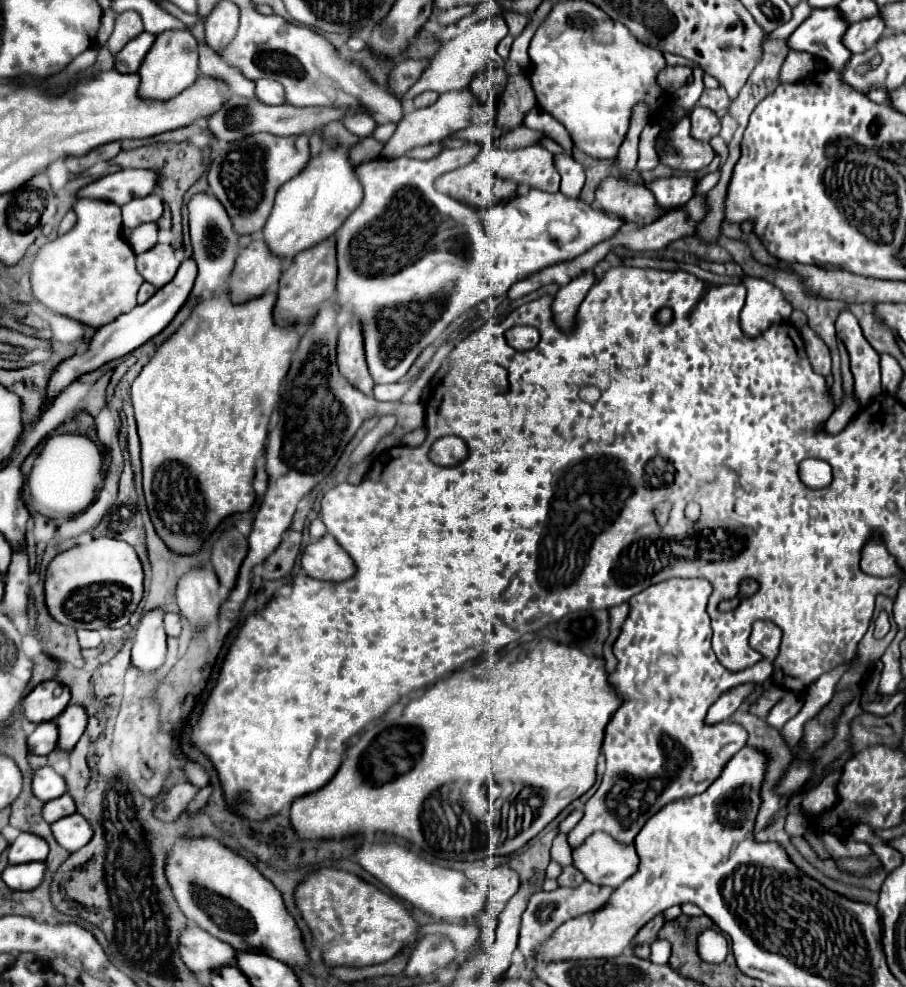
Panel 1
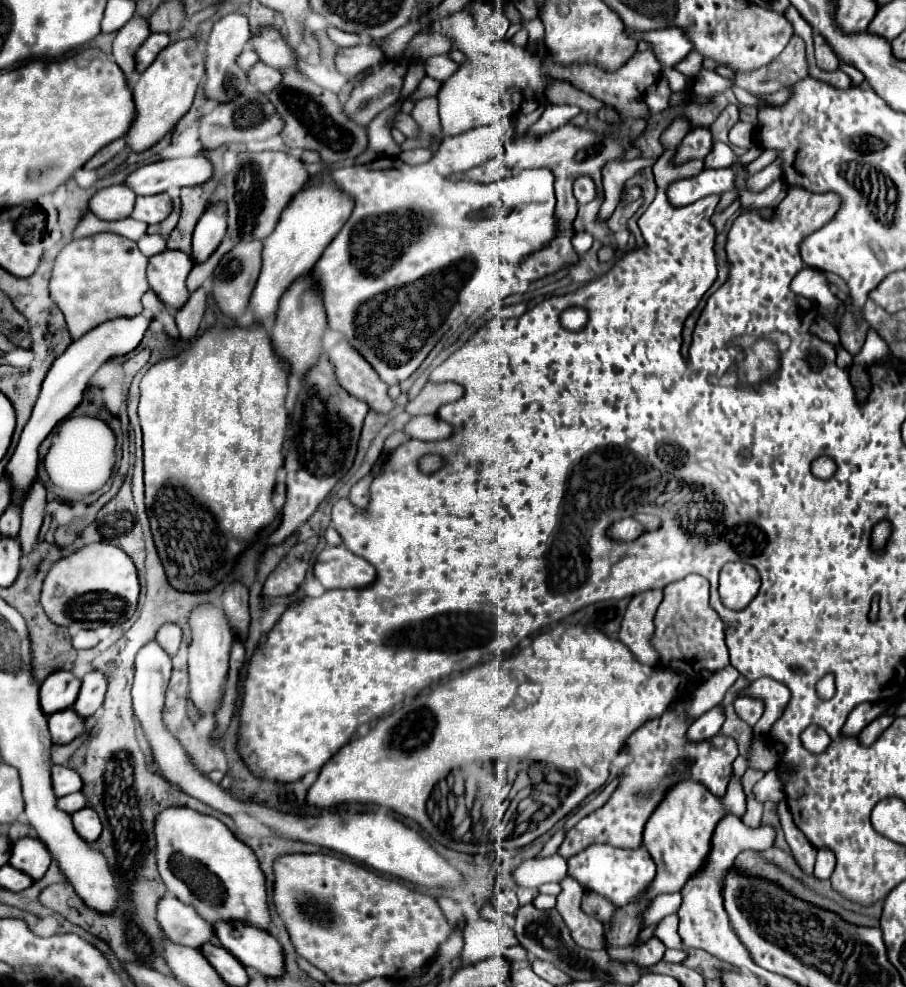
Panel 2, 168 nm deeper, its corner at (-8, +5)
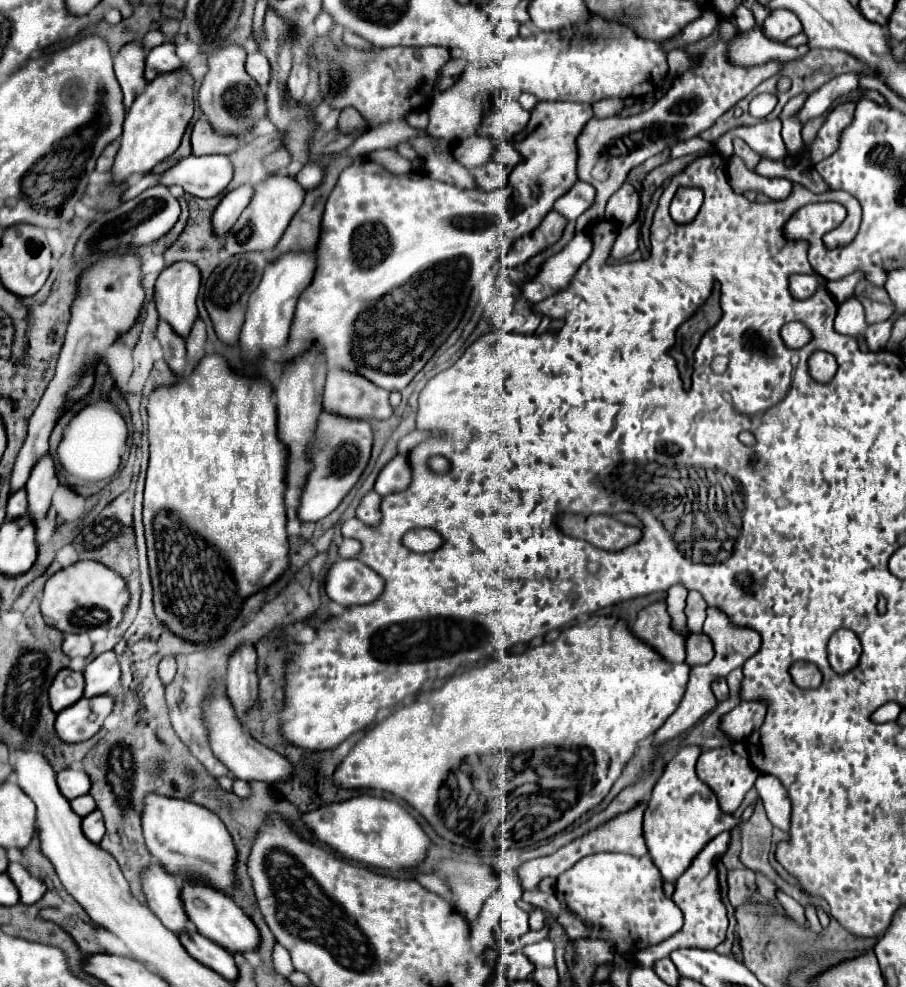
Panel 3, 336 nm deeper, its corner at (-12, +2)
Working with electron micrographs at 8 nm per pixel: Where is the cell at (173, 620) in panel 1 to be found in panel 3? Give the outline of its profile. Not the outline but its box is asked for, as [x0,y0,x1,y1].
[160,656,176,684]

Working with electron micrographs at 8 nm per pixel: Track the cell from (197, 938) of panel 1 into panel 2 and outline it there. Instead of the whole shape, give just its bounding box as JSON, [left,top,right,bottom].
[156,893,218,949]

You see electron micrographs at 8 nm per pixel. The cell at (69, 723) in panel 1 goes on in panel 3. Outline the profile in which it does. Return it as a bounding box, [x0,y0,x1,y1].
[84,652,120,698]

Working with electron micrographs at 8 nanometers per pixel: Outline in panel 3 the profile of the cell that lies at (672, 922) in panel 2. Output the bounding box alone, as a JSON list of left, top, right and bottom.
[556,852,682,954]

